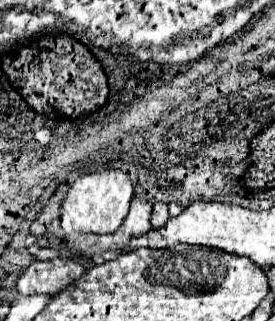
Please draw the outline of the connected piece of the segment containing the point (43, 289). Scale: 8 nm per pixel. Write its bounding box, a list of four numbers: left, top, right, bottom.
[17,258,83,295]

